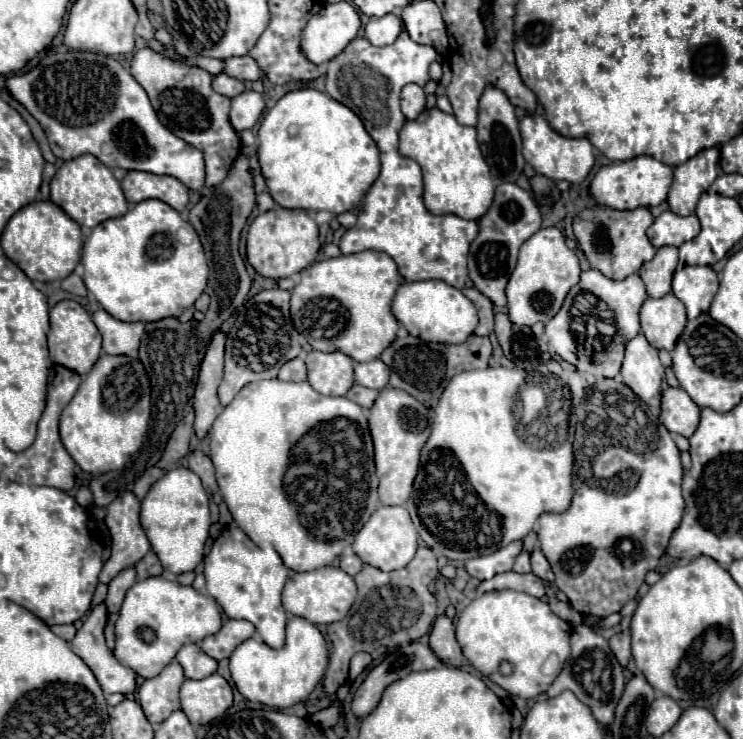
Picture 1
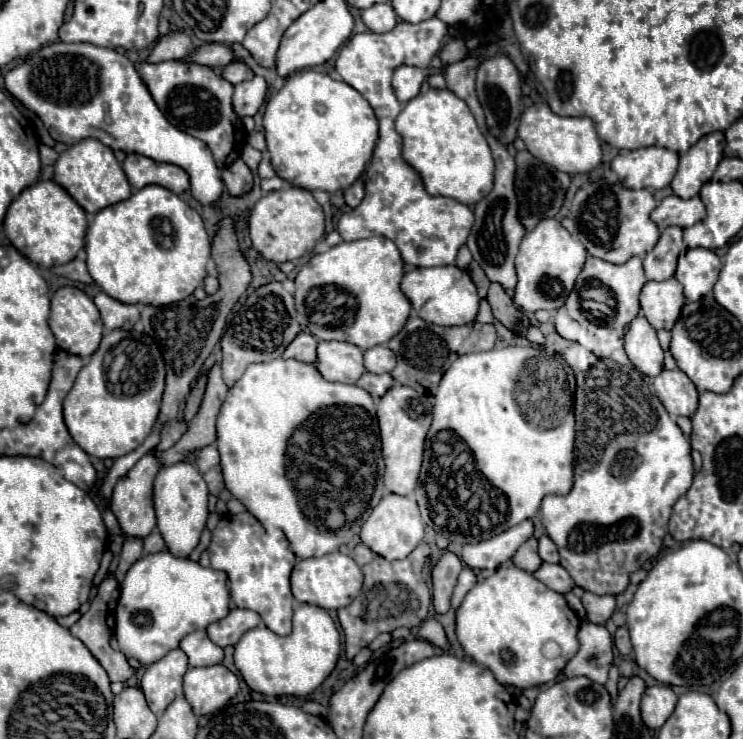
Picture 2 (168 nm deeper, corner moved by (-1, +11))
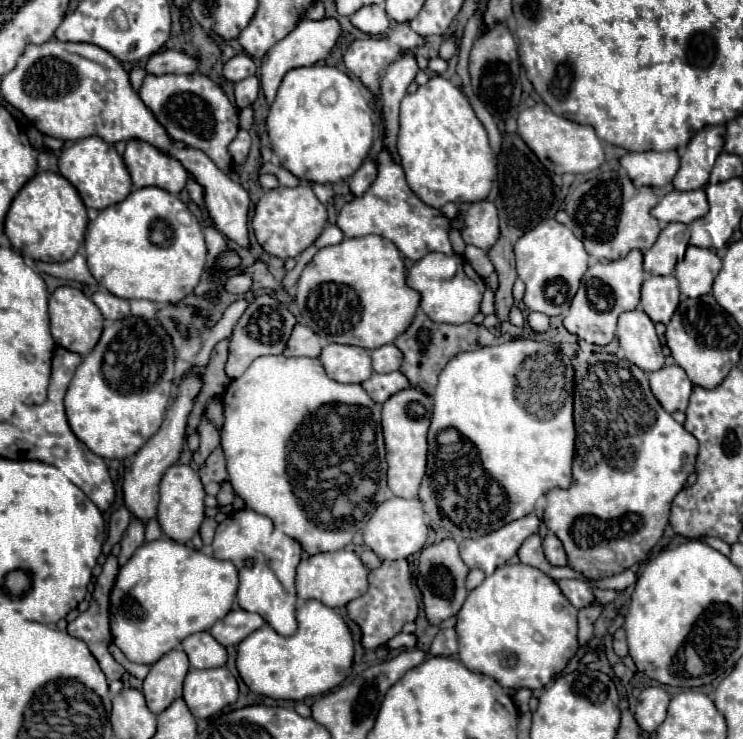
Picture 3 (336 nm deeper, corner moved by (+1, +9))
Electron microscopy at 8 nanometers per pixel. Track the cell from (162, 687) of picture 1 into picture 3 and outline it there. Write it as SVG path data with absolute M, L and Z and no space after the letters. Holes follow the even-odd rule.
M172 650L152 664L150 674L144 678L144 696L154 714L160 714L178 698L178 682L182 696L182 684L188 668L188 656L182 650Z

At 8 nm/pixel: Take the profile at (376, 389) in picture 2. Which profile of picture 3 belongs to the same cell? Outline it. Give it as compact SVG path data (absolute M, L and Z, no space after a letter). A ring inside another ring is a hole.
M388 372L388 374L372 374L364 384L364 390L368 392L368 396L382 404L386 402L392 394L404 390L404 388L410 388L410 382L408 378L402 374L402 372Z

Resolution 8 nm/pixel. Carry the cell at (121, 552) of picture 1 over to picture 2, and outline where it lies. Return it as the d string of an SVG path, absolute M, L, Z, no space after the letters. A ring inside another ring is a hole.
M144 454L136 466L116 482L112 500L110 500L110 510L114 512L122 534L124 536L134 536L134 538L144 538L156 528L156 516L154 516L154 506L152 506L152 482L154 476L158 474L160 464L152 454Z

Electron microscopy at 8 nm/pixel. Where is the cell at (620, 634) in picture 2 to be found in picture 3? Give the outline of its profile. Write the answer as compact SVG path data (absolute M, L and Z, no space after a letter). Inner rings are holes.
M618 628L618 630L614 632L614 652L616 652L620 658L628 656L628 646L626 646L626 634L624 634L624 628Z

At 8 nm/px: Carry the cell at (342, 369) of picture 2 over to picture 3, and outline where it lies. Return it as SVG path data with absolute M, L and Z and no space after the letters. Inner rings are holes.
M328 344L322 350L320 360L326 374L342 384L362 384L372 376L370 354L358 346Z

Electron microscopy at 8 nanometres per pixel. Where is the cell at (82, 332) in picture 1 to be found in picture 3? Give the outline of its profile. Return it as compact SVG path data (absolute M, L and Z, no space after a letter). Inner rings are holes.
M60 286L50 294L48 308L50 308L50 332L54 342L70 352L86 356L100 340L104 328L104 316L100 314L98 306L88 296L84 296L84 292L70 286Z

